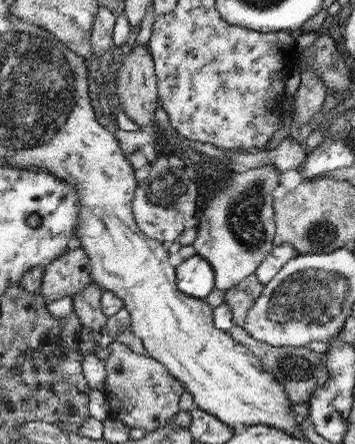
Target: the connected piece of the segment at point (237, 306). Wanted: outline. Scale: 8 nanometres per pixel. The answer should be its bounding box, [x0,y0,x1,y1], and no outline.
[224,275,264,326]

